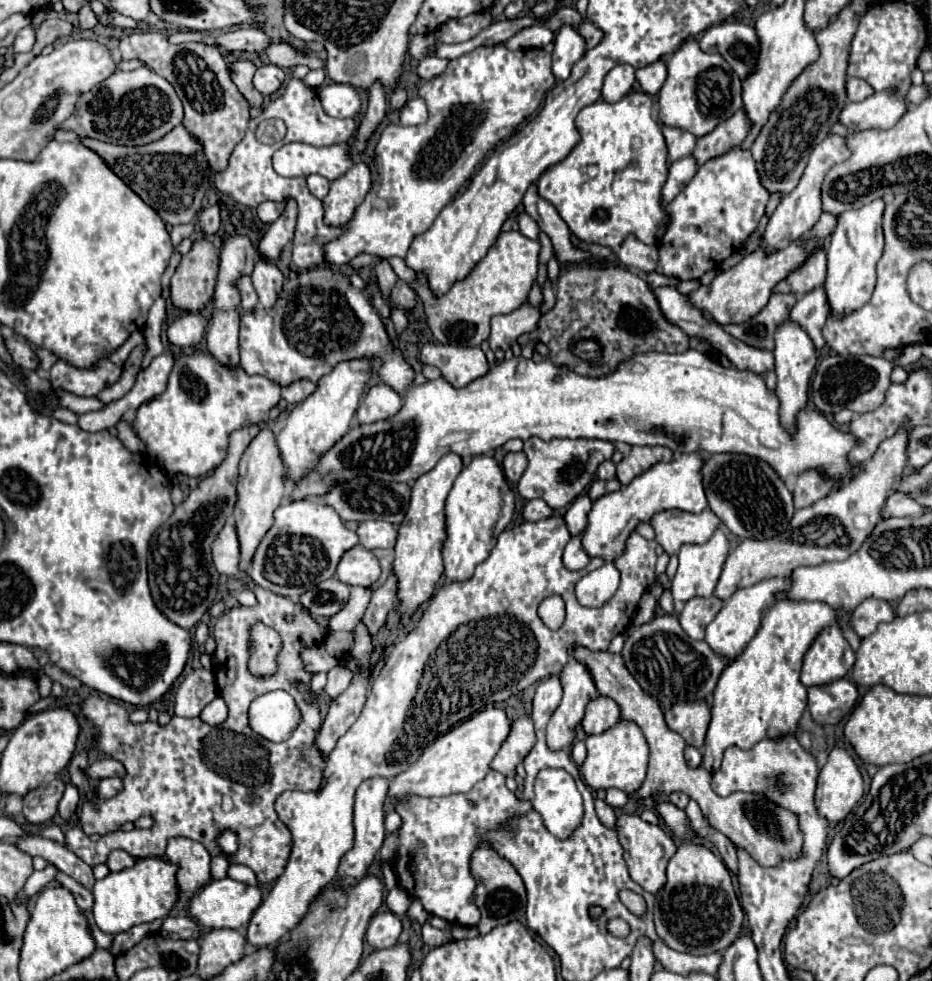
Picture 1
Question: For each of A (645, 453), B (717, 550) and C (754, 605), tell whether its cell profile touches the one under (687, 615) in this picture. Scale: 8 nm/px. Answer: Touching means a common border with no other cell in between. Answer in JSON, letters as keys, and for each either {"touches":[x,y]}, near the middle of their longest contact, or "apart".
{"A":"apart","B":{"touches":[693,597]},"C":{"touches":[713,619]}}

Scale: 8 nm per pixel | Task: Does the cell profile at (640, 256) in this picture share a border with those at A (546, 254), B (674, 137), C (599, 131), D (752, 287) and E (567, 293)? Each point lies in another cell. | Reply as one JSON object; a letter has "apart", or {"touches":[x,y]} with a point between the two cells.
{"A":"apart","B":"apart","C":{"touches":[638,241]},"D":"apart","E":{"touches":[634,270]}}

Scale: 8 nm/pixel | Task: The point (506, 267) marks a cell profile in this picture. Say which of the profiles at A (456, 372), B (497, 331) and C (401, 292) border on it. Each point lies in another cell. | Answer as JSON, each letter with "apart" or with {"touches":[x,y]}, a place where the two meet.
{"A":{"touches":[456,345]},"B":{"touches":[502,314]},"C":{"touches":[409,287]}}

